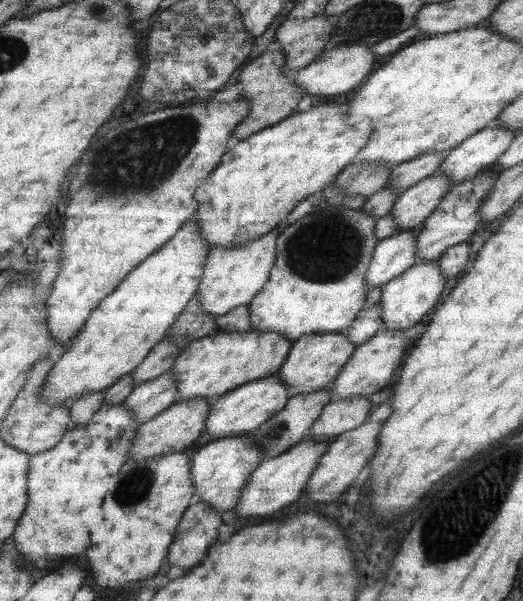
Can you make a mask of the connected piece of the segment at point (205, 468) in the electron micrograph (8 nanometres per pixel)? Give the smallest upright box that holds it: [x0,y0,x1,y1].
[193,435,262,513]

